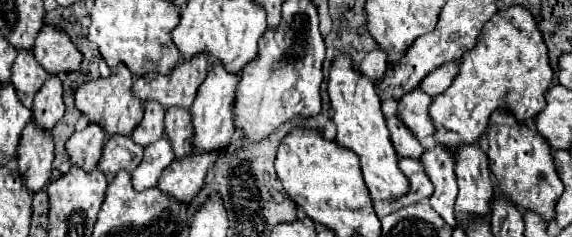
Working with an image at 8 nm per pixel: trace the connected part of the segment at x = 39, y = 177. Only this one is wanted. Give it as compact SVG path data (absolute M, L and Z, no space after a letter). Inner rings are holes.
M31 122L23 130L23 142L19 142L19 174L25 188L35 194L45 188L53 170L53 138L49 134L39 134Z

